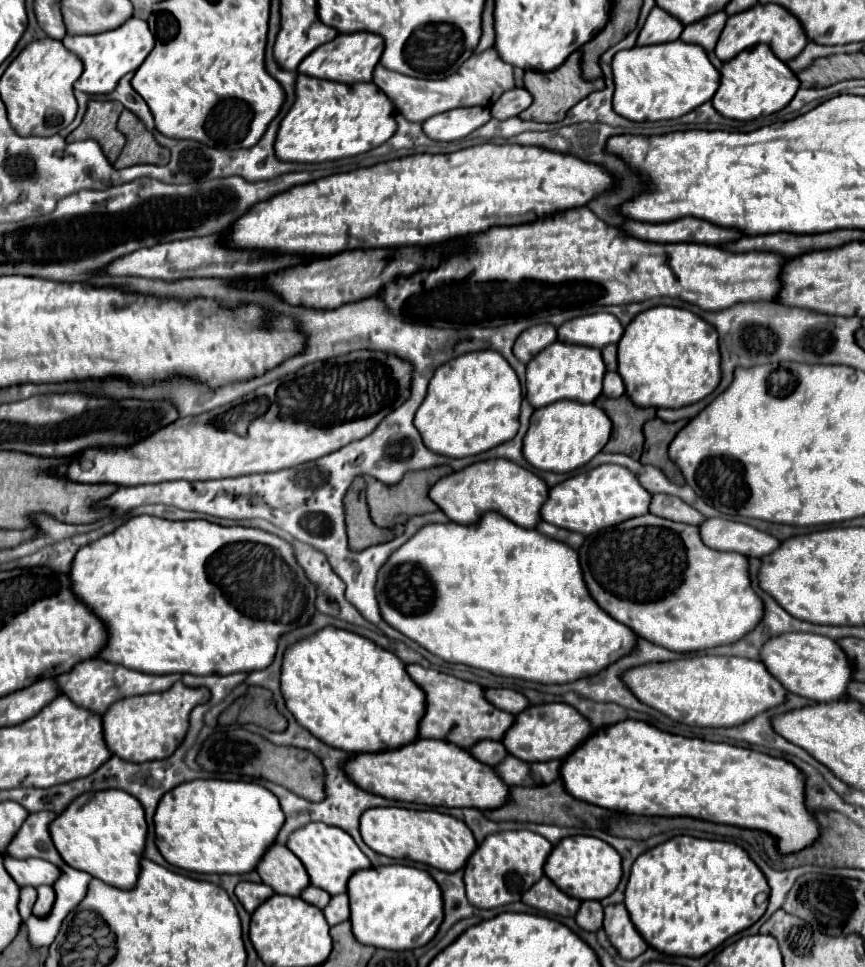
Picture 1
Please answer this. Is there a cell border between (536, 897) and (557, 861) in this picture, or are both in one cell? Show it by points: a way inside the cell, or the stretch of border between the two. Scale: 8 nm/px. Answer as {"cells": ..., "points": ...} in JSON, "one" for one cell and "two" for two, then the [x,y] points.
{"cells":"two","points":[[545,875],[558,888],[561,888],[562,892],[565,892],[566,894],[568,894],[568,896],[577,898],[581,901]]}

